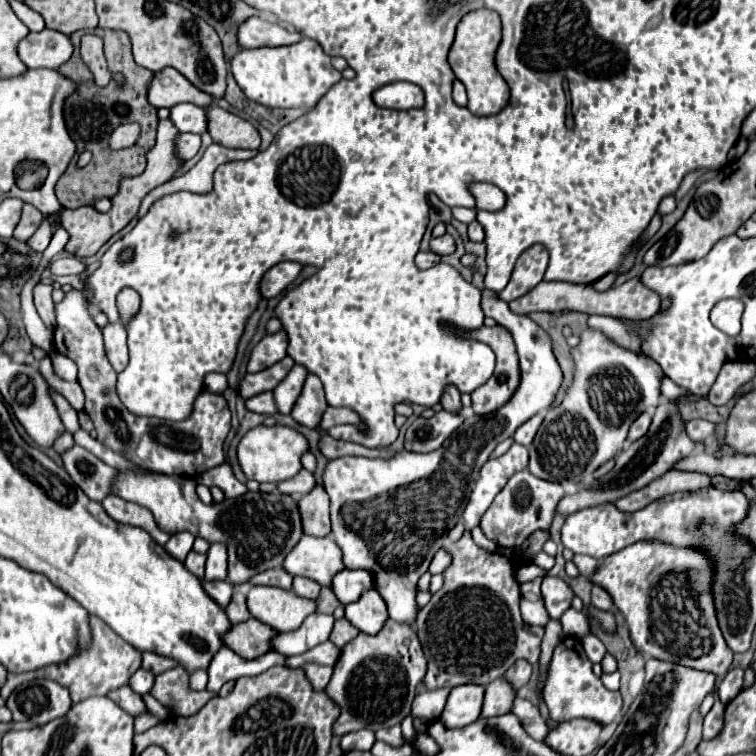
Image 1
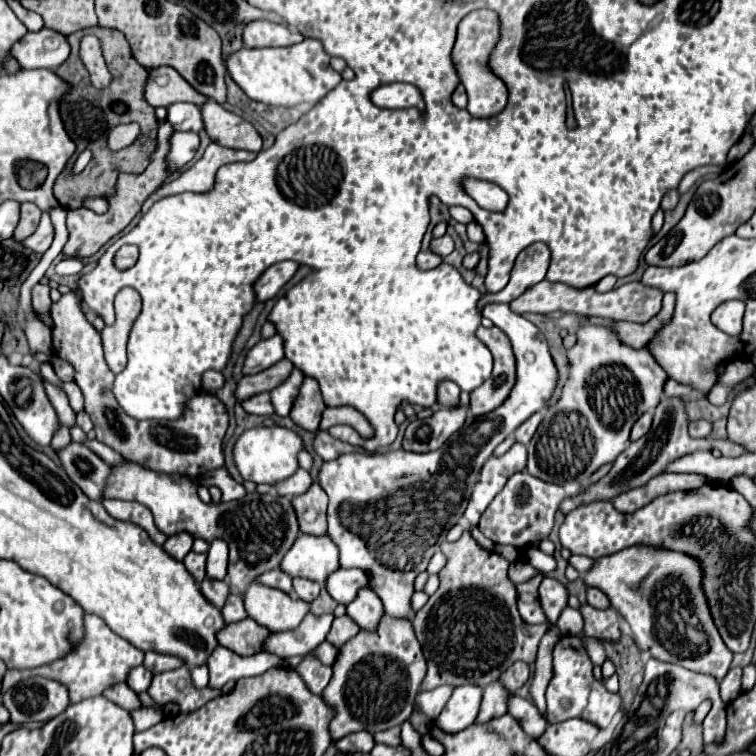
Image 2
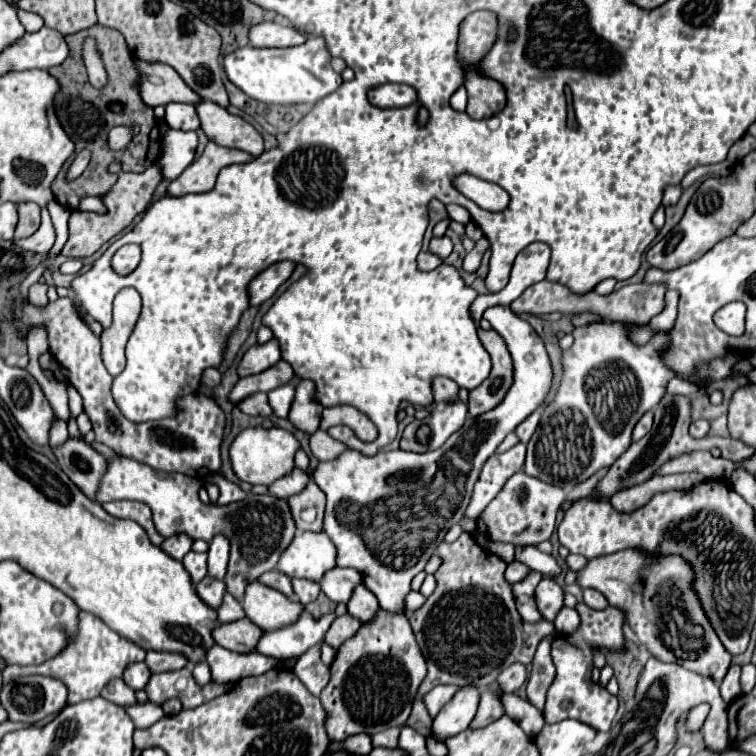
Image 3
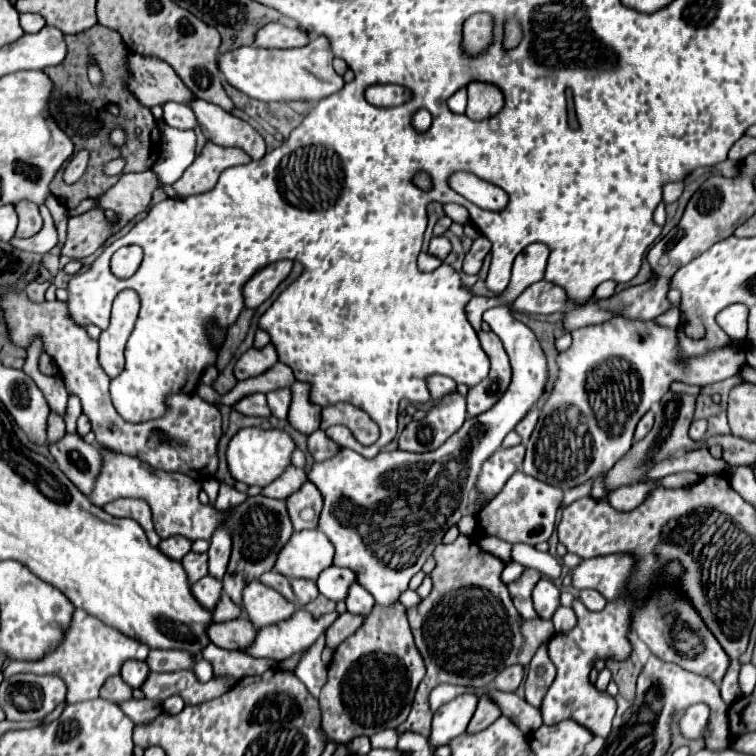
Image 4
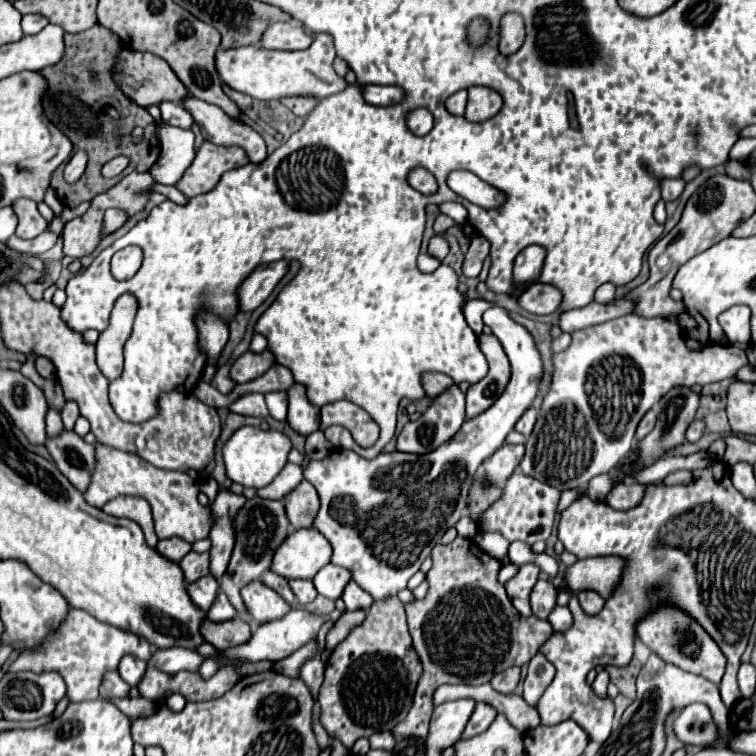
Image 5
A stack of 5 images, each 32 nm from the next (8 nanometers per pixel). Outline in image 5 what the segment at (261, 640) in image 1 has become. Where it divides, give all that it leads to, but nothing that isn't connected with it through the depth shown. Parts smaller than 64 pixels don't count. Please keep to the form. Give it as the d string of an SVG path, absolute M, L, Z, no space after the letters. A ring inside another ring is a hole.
M234 616L232 620L226 620L226 622L212 622L212 620L204 618L204 622L200 624L200 634L204 636L204 640L208 644L212 644L218 650L224 650L224 648L242 644L244 640L248 640L250 626L248 626L248 622L244 622L238 616Z

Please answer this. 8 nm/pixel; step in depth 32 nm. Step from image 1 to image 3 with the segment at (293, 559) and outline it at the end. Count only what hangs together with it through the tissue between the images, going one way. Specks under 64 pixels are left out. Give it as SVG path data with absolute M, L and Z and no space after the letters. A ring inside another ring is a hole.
M300 532L282 552L278 570L288 578L318 582L320 576L336 566L336 548L324 532Z

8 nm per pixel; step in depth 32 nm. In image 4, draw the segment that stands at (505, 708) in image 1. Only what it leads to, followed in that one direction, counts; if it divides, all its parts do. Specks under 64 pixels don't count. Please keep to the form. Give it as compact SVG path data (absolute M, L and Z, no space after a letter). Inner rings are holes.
M480 698L478 708L476 708L476 712L474 712L474 716L472 716L466 732L468 734L476 734L476 732L488 728L498 716L500 716L500 710L496 708L496 704L492 700L488 700L488 698Z

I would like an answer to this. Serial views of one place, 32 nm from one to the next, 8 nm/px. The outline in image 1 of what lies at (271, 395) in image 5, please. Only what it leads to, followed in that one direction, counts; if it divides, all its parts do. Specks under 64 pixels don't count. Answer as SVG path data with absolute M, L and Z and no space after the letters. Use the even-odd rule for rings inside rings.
M298 364L290 370L290 374L272 390L274 394L274 402L276 402L276 408L280 414L290 414L298 394L300 394L300 386L304 384L304 378L306 378L306 372L304 368L300 368Z

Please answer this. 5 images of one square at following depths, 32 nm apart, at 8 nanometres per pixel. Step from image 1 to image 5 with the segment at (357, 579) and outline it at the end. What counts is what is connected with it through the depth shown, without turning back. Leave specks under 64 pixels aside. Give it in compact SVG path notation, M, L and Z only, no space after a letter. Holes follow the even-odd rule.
M326 564L324 568L320 568L320 572L316 572L316 576L312 578L318 594L326 596L326 598L340 598L340 592L344 590L344 582L348 582L348 570L334 566L334 564Z

